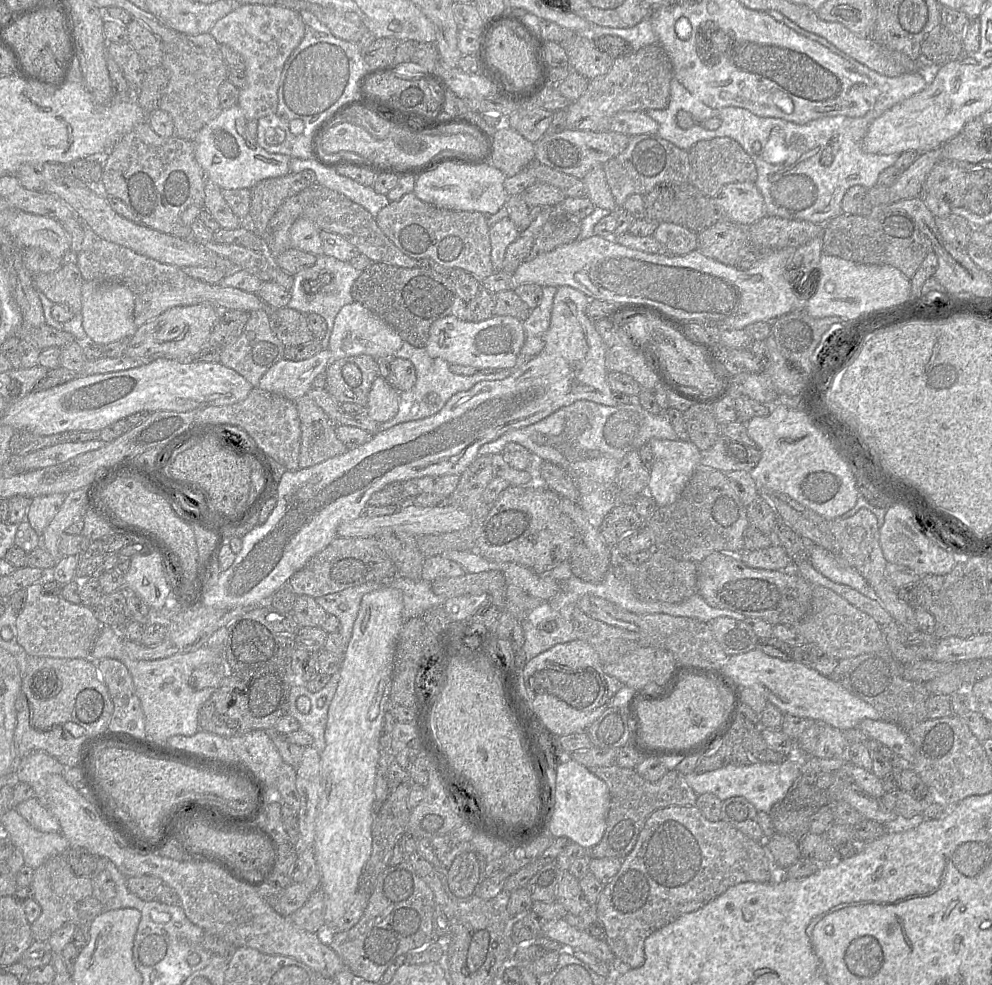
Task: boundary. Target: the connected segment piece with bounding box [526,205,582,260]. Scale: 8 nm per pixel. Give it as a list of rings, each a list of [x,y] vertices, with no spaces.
[[[553,206],[548,220],[535,237],[533,248],[526,260],[577,240],[581,231],[581,221],[562,206]]]

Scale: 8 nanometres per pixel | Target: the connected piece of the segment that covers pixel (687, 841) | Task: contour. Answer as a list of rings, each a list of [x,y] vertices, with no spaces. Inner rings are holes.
[[[668,806],[654,811],[646,820],[634,848],[622,859],[622,864],[617,874],[604,886],[596,903],[598,920],[605,928],[605,941],[615,957],[629,968],[639,968],[645,962],[644,942],[648,936],[665,925],[675,921],[680,916],[696,911],[709,903],[714,898],[724,893],[728,888],[743,882],[768,883],[772,881],[772,862],[763,845],[744,835],[726,822],[718,820],[709,821],[697,806]]]

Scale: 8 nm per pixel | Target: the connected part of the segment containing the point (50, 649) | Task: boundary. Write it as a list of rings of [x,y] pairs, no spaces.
[[[38,581],[26,588],[26,601],[17,614],[17,642],[29,656],[91,658],[92,648],[102,628],[91,607],[71,603],[61,595],[44,592]]]

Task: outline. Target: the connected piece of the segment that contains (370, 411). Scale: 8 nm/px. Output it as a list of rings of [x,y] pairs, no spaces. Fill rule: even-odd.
[[[378,376],[368,395],[366,414],[377,423],[387,422],[398,413],[399,398],[400,392],[382,376]]]

